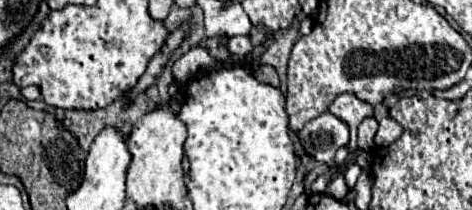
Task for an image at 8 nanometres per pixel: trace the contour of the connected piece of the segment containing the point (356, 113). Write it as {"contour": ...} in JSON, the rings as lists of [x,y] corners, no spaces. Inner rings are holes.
{"contour":[[[344,93],[344,95],[338,95],[338,97],[332,101],[332,105],[328,107],[328,111],[330,111],[332,115],[340,117],[340,121],[344,121],[344,123],[350,127],[352,138],[349,139],[347,148],[349,152],[353,152],[358,147],[358,125],[360,125],[362,119],[366,119],[366,117],[372,115],[372,105],[356,99],[356,97],[350,95],[350,93]]]}

